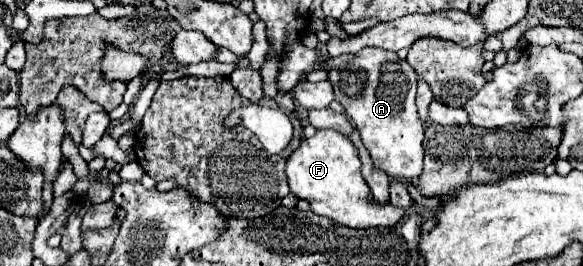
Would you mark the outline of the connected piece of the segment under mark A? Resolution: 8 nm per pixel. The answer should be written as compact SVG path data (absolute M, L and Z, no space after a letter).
M363 48L357 54L341 54L337 58L327 58L323 64L327 70L327 78L333 84L335 100L343 104L345 114L349 116L355 130L361 134L361 142L369 150L373 164L389 174L389 178L413 180L421 174L423 168L423 122L417 116L415 108L415 90L417 90L417 74L415 70L401 60L395 52L383 48Z

